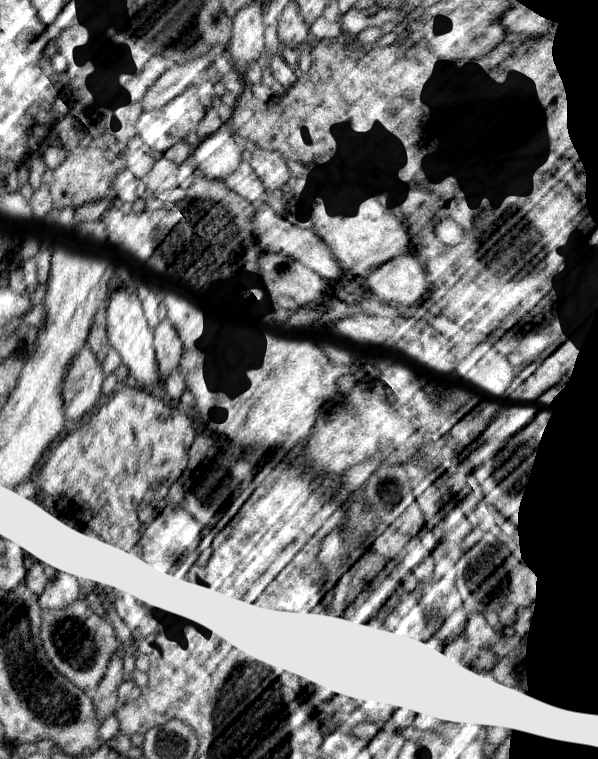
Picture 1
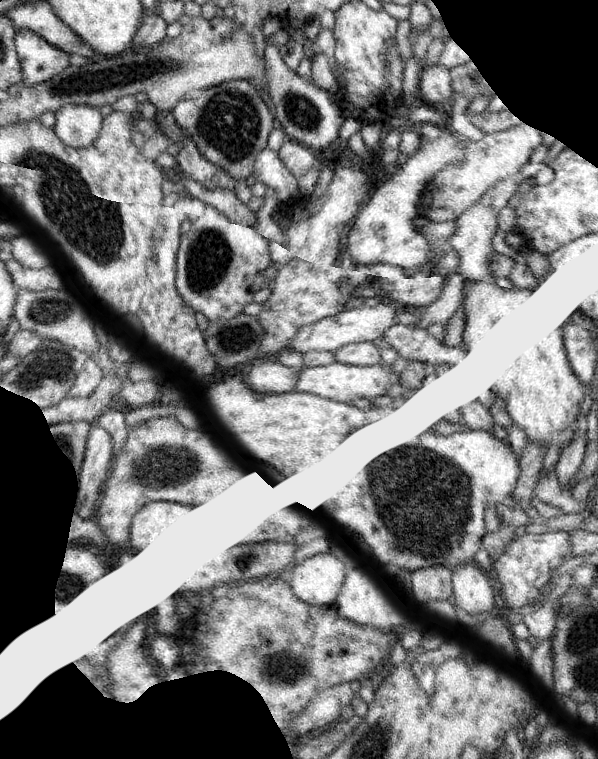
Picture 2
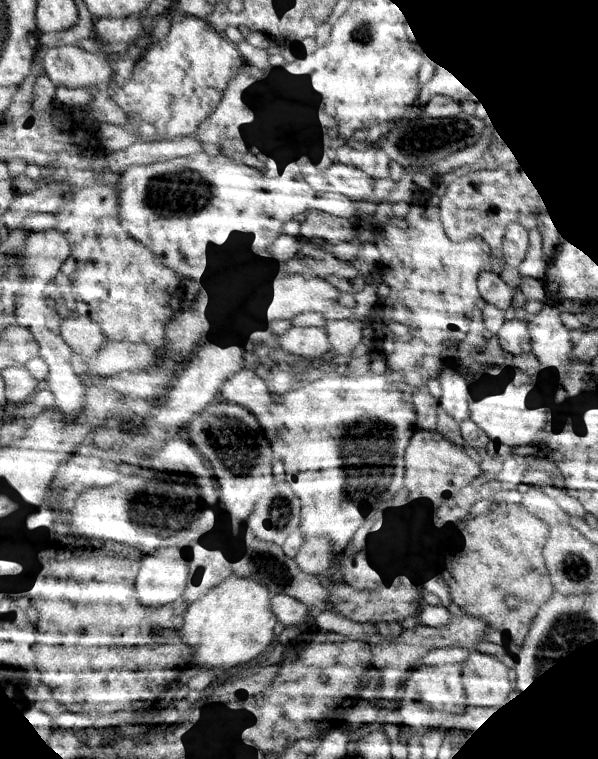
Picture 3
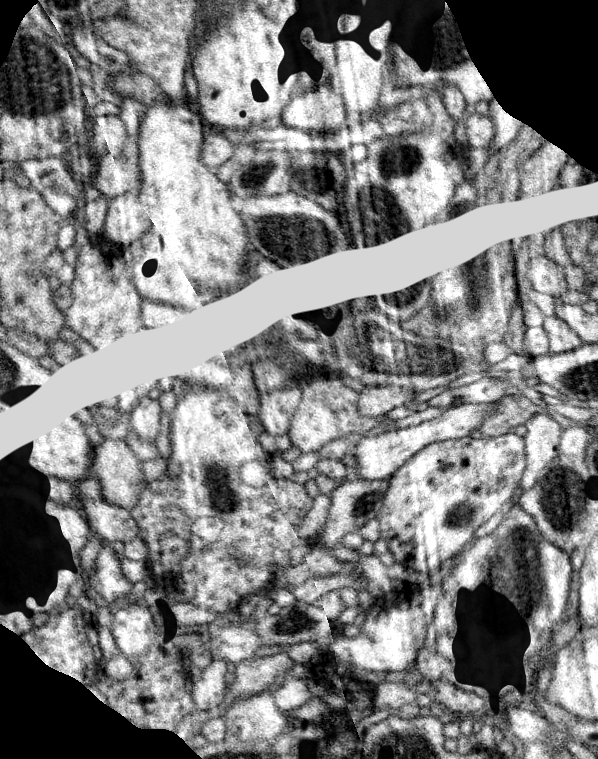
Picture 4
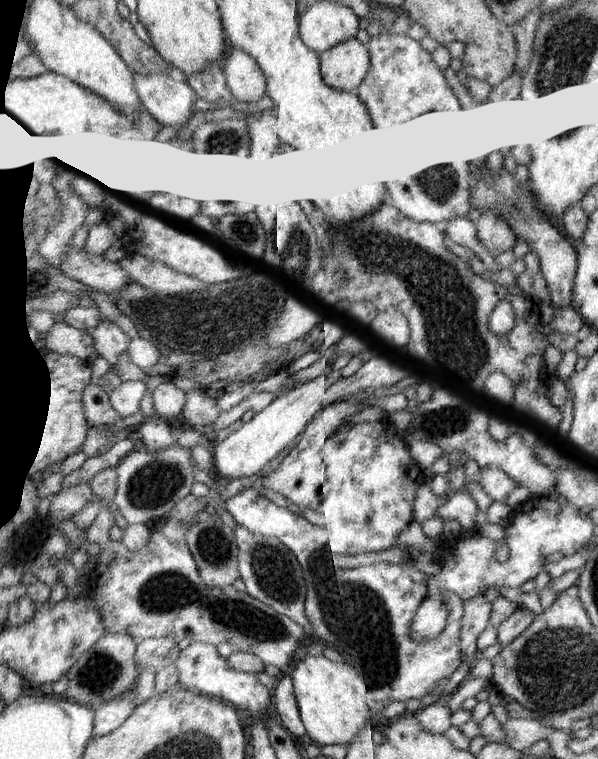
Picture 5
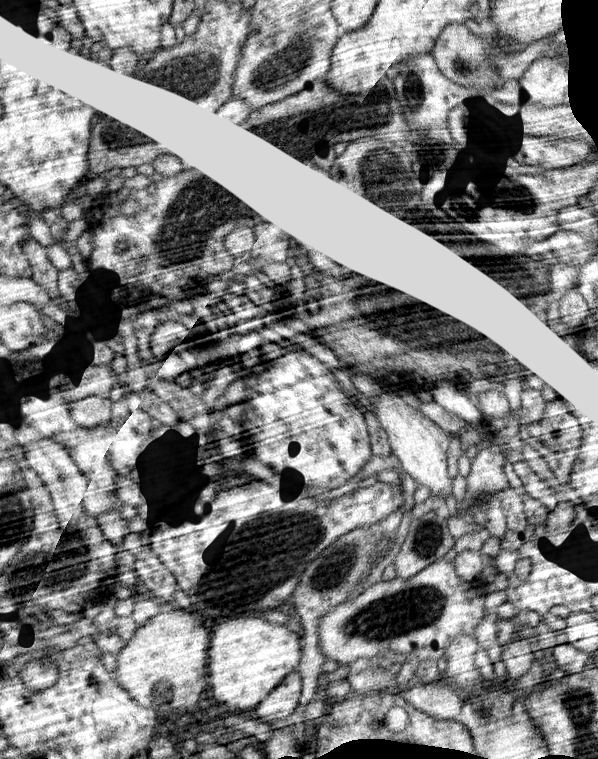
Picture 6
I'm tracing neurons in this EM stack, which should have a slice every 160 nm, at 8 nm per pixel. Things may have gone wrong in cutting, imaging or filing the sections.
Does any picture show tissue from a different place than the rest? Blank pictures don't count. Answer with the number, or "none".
none

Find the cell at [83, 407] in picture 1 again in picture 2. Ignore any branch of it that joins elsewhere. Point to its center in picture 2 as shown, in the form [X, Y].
[379, 230]

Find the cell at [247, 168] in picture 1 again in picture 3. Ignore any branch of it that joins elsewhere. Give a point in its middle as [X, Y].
[312, 556]

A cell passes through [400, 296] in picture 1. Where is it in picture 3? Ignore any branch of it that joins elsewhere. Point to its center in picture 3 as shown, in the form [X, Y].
[161, 578]

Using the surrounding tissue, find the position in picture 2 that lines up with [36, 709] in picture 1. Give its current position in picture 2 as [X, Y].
[207, 43]

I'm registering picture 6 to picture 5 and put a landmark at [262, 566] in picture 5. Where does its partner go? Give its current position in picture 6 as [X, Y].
[367, 558]

